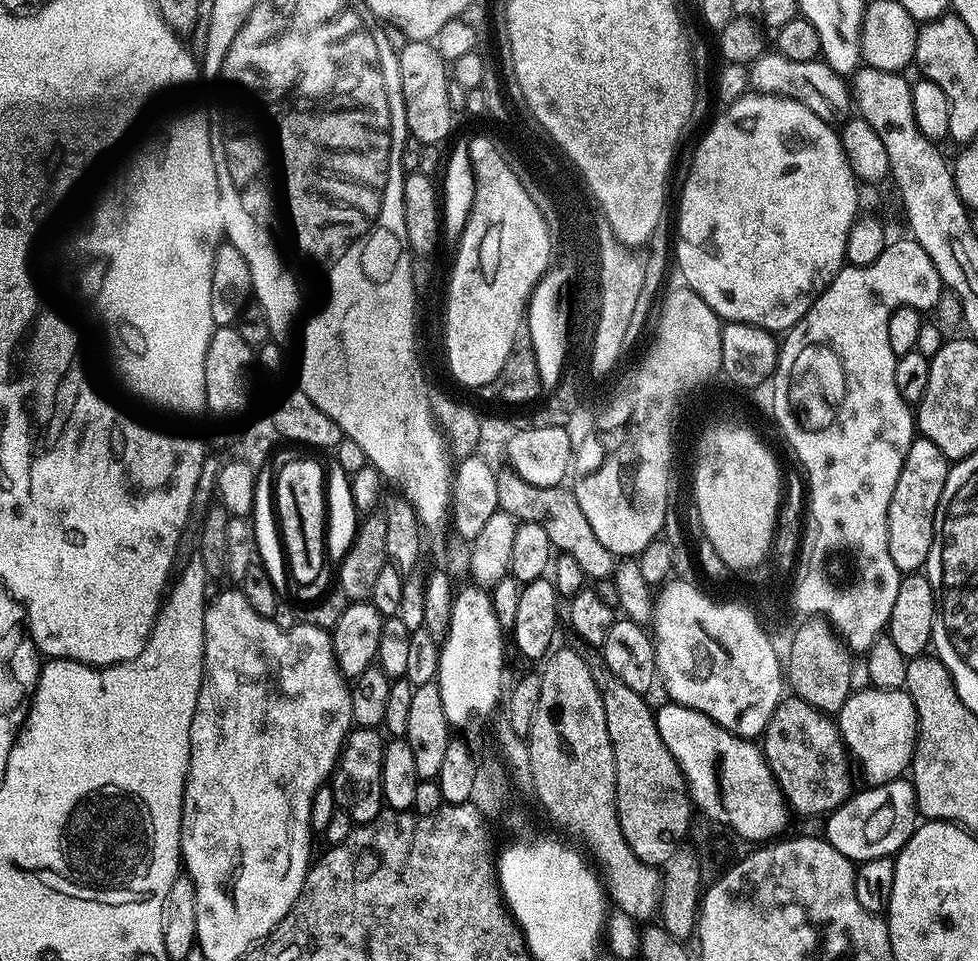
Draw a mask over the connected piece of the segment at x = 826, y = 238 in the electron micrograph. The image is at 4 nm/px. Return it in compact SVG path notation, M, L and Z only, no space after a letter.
M749 91L723 109L724 113L708 128L700 140L684 189L680 192L680 225L674 228L674 254L676 264L684 275L683 283L697 292L717 313L721 321L753 324L773 334L783 334L795 326L810 310L812 303L824 293L826 286L846 264L846 242L850 238L852 223L858 219L858 181L850 170L850 162L842 150L839 131L826 123L818 114L806 110L798 102L785 96L772 96L768 92Z

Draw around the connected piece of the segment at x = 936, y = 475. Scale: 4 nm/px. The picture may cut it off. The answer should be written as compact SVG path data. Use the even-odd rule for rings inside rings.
M923 438L913 439L888 507L888 549L894 566L902 574L919 573L928 563L934 538L936 507L946 486L949 467L949 460L942 450L938 450L938 446L934 446L934 442Z

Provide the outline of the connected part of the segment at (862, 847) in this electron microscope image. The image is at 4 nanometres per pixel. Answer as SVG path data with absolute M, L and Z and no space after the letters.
M911 779L891 780L865 789L865 792L857 791L849 796L827 817L826 838L832 843L834 850L838 850L853 862L892 856L899 852L918 827L916 795Z

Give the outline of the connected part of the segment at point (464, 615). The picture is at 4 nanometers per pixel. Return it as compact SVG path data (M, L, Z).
M473 587L471 591L455 593L448 633L439 645L440 661L434 679L440 685L442 710L446 710L452 726L466 723L471 712L492 711L498 694L498 678L506 666L506 636L495 617L492 597L482 588Z

